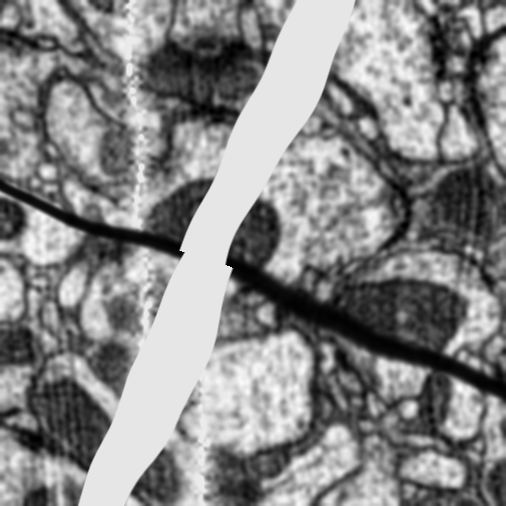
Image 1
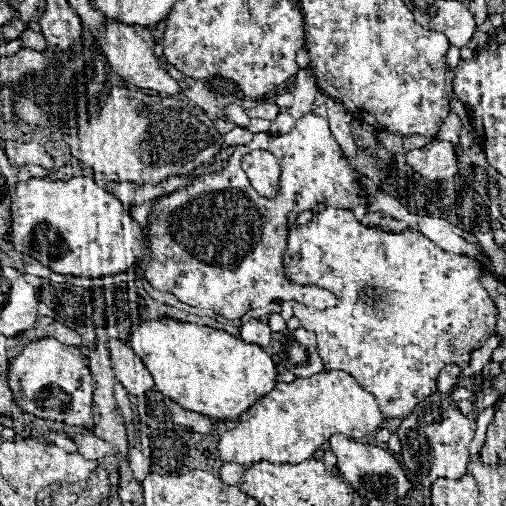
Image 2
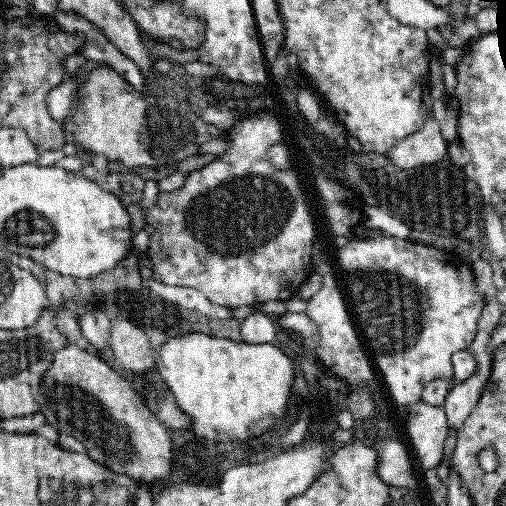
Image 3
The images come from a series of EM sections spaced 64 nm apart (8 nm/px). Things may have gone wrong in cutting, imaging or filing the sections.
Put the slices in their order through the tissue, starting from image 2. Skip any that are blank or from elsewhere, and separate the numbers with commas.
2, 3, 1

